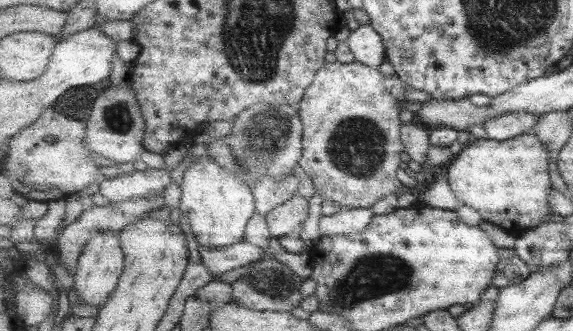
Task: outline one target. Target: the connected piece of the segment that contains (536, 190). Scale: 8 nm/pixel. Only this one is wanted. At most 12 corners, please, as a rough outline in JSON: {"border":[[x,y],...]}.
{"border":[[472,140],[447,170],[506,231],[552,222],[550,148]]}

